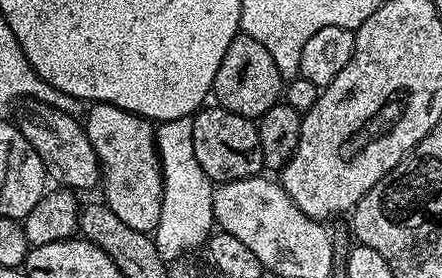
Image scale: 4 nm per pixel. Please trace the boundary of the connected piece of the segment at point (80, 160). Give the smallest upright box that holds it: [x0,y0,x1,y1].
[20,98,100,190]

